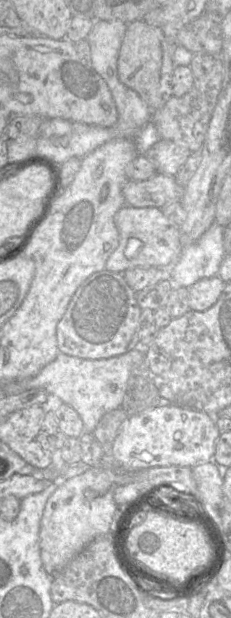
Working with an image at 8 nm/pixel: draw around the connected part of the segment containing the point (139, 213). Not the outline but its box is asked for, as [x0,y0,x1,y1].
[105,205,182,272]

